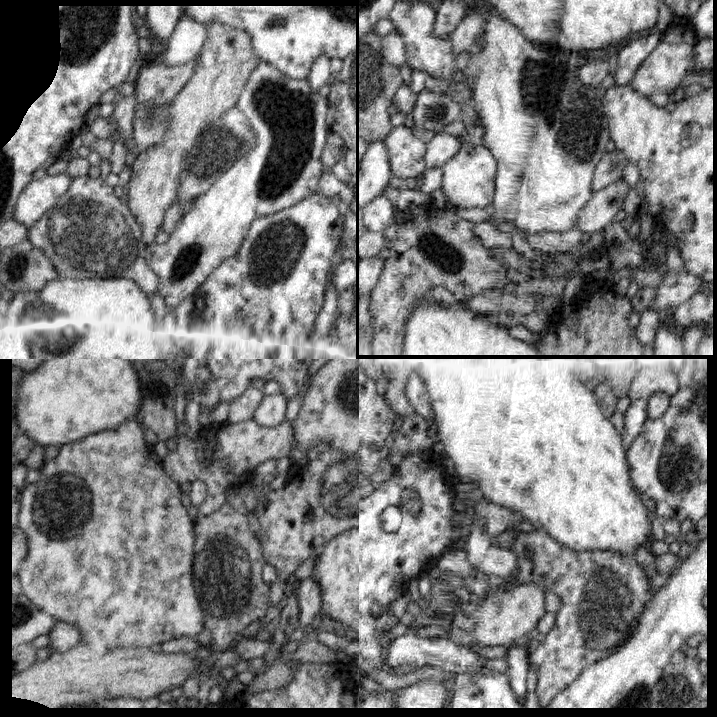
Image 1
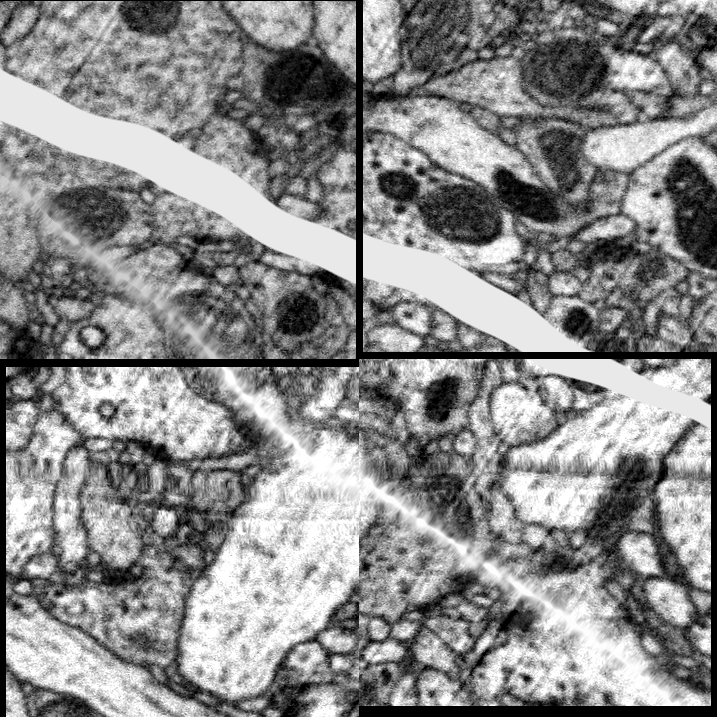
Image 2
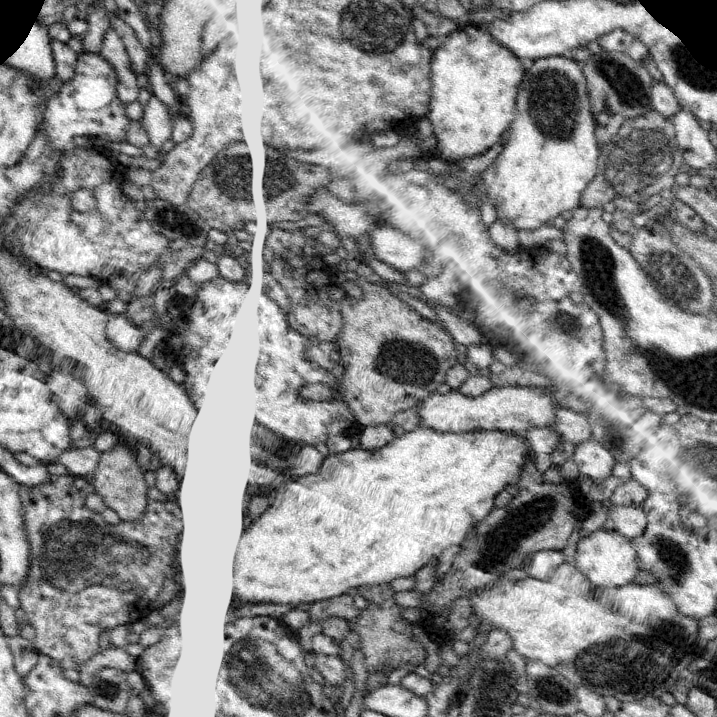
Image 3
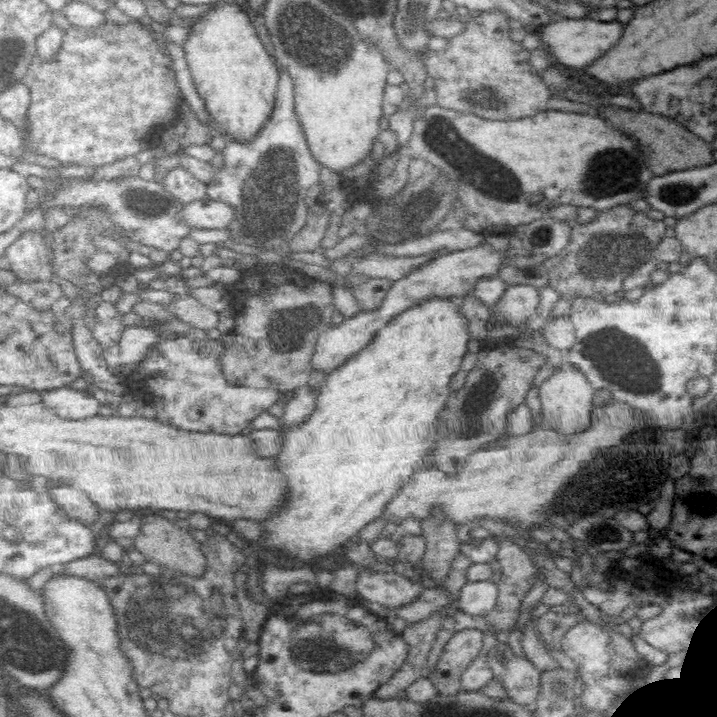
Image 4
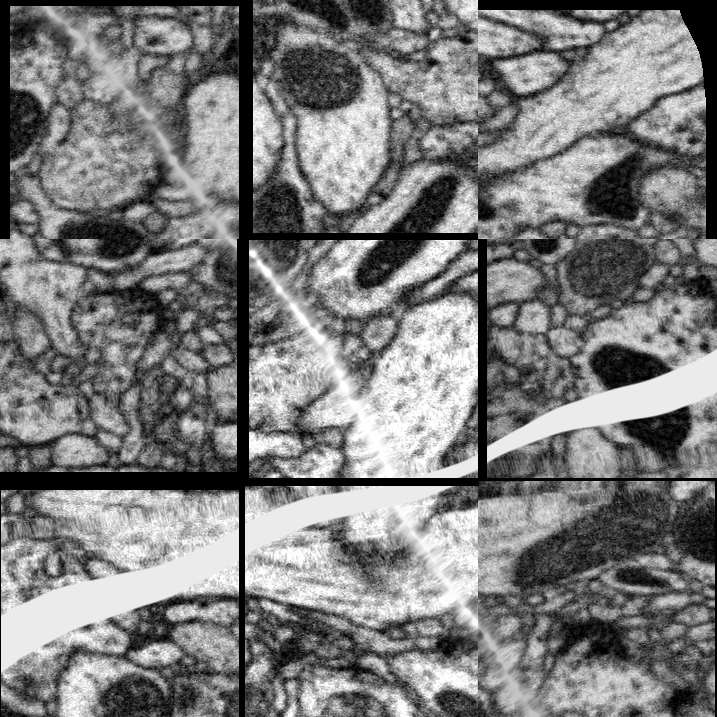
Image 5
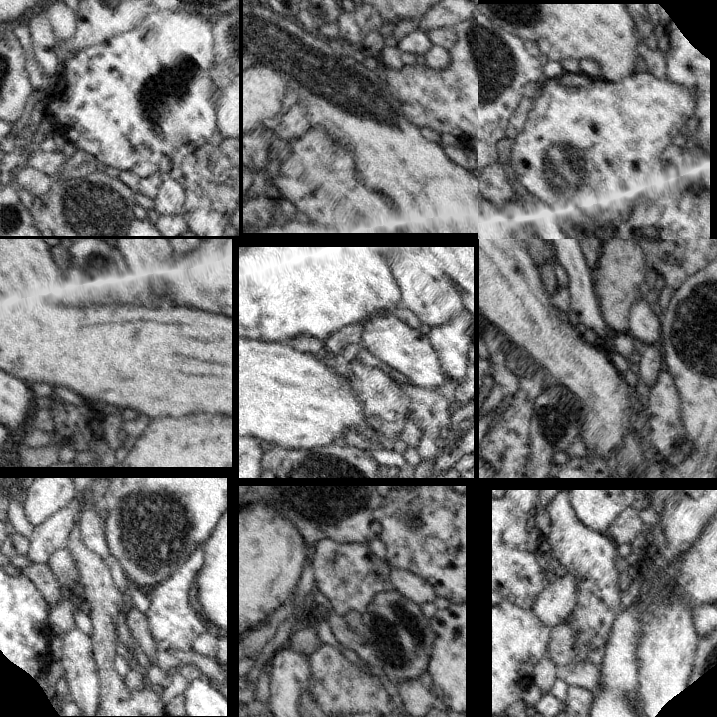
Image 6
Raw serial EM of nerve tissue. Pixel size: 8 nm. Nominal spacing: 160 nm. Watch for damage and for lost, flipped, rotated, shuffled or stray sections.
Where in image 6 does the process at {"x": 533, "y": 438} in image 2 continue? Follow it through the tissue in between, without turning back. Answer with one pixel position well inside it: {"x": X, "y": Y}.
{"x": 254, "y": 95}

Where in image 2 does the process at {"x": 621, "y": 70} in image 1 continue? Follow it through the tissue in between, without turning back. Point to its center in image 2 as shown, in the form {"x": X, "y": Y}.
{"x": 640, "y": 551}

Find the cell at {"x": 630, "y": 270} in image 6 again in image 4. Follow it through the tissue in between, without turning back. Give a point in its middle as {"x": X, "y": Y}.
{"x": 162, "y": 543}

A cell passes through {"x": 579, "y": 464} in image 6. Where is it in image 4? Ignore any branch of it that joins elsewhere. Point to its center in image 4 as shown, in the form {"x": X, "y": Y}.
{"x": 69, "y": 404}

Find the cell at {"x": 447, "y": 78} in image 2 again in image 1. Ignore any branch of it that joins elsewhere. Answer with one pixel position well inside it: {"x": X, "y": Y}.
{"x": 227, "y": 59}

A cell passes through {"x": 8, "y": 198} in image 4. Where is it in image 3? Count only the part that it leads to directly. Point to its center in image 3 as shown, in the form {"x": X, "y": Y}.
{"x": 156, "y": 122}

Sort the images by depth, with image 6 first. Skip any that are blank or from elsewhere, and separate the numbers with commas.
6, 5, 4, 3, 1, 2

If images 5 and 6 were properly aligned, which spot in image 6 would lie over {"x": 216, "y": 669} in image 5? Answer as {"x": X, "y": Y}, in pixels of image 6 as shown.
{"x": 635, "y": 282}

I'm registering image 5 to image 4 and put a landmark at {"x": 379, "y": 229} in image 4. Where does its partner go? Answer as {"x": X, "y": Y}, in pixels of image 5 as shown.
{"x": 380, "y": 252}

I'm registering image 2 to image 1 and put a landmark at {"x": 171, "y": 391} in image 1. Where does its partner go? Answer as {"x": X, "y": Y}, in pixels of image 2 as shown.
{"x": 283, "y": 97}

